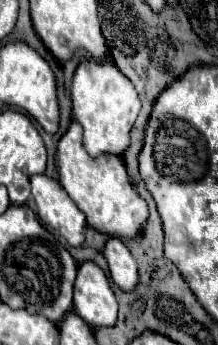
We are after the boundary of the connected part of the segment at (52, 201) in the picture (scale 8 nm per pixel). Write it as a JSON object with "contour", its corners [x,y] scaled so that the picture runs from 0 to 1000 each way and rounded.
{"contour":[[[151,507],[142,559],[170,588],[179,635],[271,670],[317,710],[362,716],[390,693],[390,629],[344,594],[326,594],[317,565],[289,554],[271,525],[216,507]]]}

